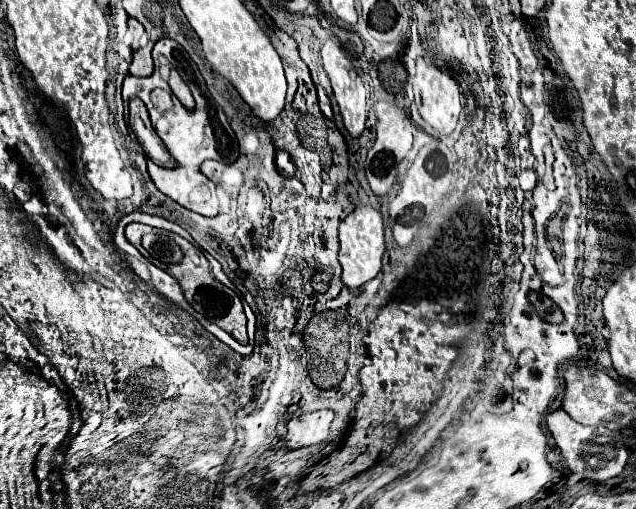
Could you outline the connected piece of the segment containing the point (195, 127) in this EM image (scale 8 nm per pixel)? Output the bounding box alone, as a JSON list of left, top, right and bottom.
[123,71,239,217]

